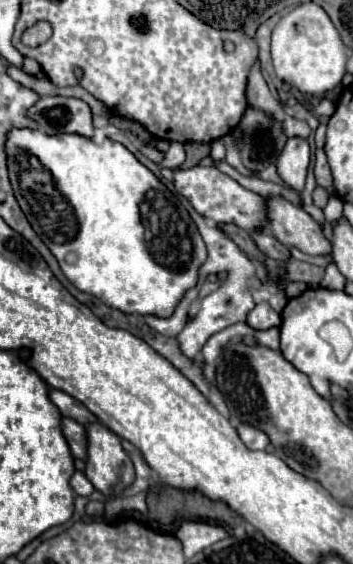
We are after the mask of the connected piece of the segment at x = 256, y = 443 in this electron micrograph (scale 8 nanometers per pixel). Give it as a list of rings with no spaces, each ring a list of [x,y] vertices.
[[[239,425],[239,427],[237,427],[237,433],[239,433],[241,441],[243,441],[249,449],[253,449],[253,451],[257,451],[257,449],[267,449],[267,445],[269,445],[267,435],[265,435],[263,431],[255,429],[253,425]]]

